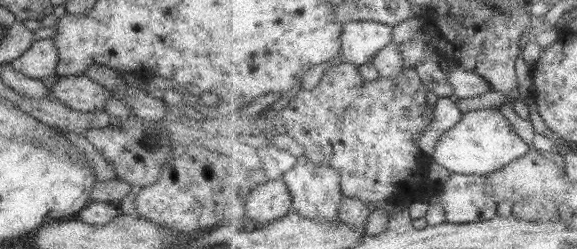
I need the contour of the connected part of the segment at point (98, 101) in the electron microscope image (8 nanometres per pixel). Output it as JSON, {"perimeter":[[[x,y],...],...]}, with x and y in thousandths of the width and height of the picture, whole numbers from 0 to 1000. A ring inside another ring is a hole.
{"perimeter":[[[146,297],[97,305],[95,333],[83,361],[104,414],[137,450],[173,446],[192,386],[180,345]]]}

